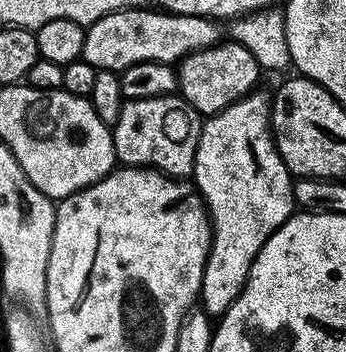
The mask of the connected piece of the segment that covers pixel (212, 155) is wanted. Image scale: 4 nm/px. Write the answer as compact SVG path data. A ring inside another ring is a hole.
M262 91L240 97L231 107L204 118L192 180L209 212L213 244L209 246L199 294L206 313L220 315L243 291L257 252L280 225L293 216L293 183L270 129L270 94Z

